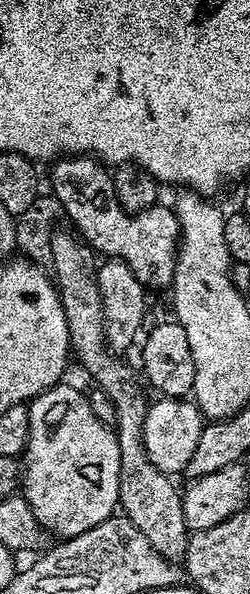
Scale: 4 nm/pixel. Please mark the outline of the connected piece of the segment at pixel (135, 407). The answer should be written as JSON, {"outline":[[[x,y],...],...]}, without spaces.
{"outline":[[[53,231],[50,235],[50,265],[52,264],[50,272],[54,277],[56,290],[60,293],[62,310],[66,314],[68,342],[71,351],[74,353],[75,359],[76,356],[80,359],[81,366],[92,375],[92,380],[96,383],[95,387],[99,391],[106,393],[110,398],[110,402],[114,402],[114,414],[116,415],[114,431],[120,447],[119,507],[122,509],[123,515],[127,516],[130,522],[134,522],[137,530],[142,534],[146,534],[146,542],[150,542],[150,546],[154,546],[154,550],[158,550],[158,554],[162,554],[166,559],[173,562],[179,561],[188,545],[190,533],[182,510],[181,489],[179,487],[176,489],[172,485],[173,477],[169,473],[158,470],[158,466],[154,466],[154,462],[150,462],[150,458],[144,449],[144,423],[146,422],[146,414],[150,403],[149,397],[144,397],[144,392],[140,389],[140,384],[136,381],[135,374],[120,361],[123,359],[108,347],[104,337],[102,294],[98,290],[98,282],[96,281],[97,253],[93,252],[90,245],[81,240],[75,231],[60,231]]]}

